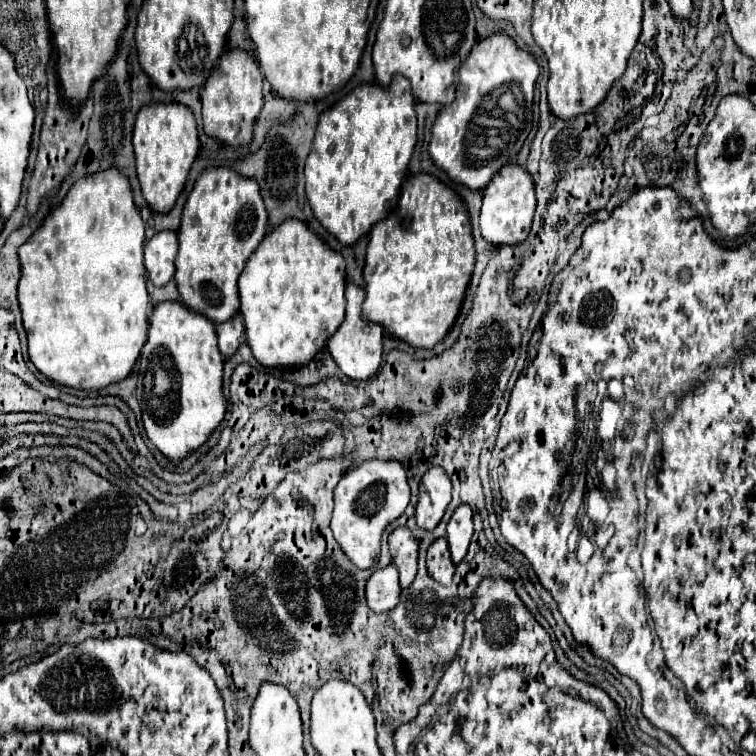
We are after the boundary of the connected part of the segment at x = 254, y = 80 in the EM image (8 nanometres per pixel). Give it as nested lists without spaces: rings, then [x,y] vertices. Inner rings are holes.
[[[229,50],[219,58],[215,74],[201,90],[203,102],[203,130],[227,146],[247,146],[253,140],[253,126],[263,108],[263,76],[253,56],[245,50]]]

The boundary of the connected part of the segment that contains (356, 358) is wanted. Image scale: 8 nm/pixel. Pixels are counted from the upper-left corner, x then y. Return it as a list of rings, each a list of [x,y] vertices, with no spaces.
[[[349,282],[345,296],[347,296],[347,316],[345,316],[345,322],[339,326],[339,330],[329,338],[327,350],[329,350],[331,358],[335,360],[335,364],[339,366],[339,370],[347,378],[361,382],[361,380],[369,380],[381,364],[383,330],[377,324],[369,324],[369,322],[361,320],[361,306],[363,306],[363,300],[365,300],[365,292],[359,286]]]

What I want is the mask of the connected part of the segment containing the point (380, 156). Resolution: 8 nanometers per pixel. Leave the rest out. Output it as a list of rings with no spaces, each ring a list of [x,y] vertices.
[[[395,76],[391,86],[379,86],[379,84],[361,84],[357,86],[349,96],[345,96],[339,104],[335,104],[331,110],[323,112],[321,118],[319,118],[319,124],[317,124],[317,134],[315,134],[315,140],[313,140],[313,148],[307,156],[307,164],[305,164],[305,190],[307,190],[307,198],[309,198],[309,206],[315,214],[315,218],[321,222],[321,226],[325,230],[329,230],[341,244],[355,244],[361,236],[365,236],[369,232],[369,228],[373,228],[373,224],[377,224],[377,220],[383,220],[385,216],[389,216],[389,212],[397,206],[397,196],[399,196],[399,190],[401,190],[401,184],[407,176],[407,166],[409,166],[409,160],[411,160],[411,154],[413,154],[413,148],[417,144],[417,118],[415,118],[415,96],[411,94],[411,84],[407,78],[403,76]]]

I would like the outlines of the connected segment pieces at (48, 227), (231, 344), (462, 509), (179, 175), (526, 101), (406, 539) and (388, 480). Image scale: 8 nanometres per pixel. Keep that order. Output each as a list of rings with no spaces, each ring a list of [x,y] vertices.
[[[109,168],[77,180],[61,206],[57,206],[27,244],[19,248],[19,304],[27,330],[29,358],[49,380],[79,390],[101,390],[133,372],[147,340],[151,310],[143,246],[145,224],[133,202],[129,180],[115,168]]]
[[[241,314],[233,316],[227,322],[221,322],[215,326],[217,328],[217,338],[219,338],[219,350],[225,358],[233,356],[237,352],[237,348],[241,346],[241,342],[245,340],[245,326],[243,326],[243,318]]]
[[[463,504],[453,512],[447,524],[447,540],[455,564],[459,564],[465,558],[471,536],[473,536],[473,516],[471,516],[471,508]]]
[[[171,102],[171,104],[149,104],[143,106],[137,114],[135,130],[133,130],[133,146],[135,146],[135,166],[137,178],[141,184],[143,198],[157,214],[167,214],[187,180],[191,164],[199,152],[197,138],[197,122],[189,106]]]
[[[493,34],[485,40],[479,40],[473,46],[467,62],[459,70],[455,102],[449,108],[443,108],[433,124],[429,154],[435,166],[445,170],[453,182],[463,184],[473,192],[479,192],[485,188],[485,184],[489,184],[489,180],[501,166],[517,162],[517,154],[527,140],[533,124],[533,88],[537,76],[539,66],[535,58],[529,52],[519,50],[511,36]]]
[[[399,526],[389,536],[389,548],[391,548],[393,564],[399,568],[401,586],[407,588],[415,580],[415,574],[417,574],[419,542],[407,526]]]
[[[367,460],[357,468],[345,472],[335,488],[335,512],[331,520],[331,530],[345,552],[345,556],[357,568],[371,568],[379,560],[381,534],[395,518],[399,518],[409,504],[411,488],[407,472],[399,462]]]

